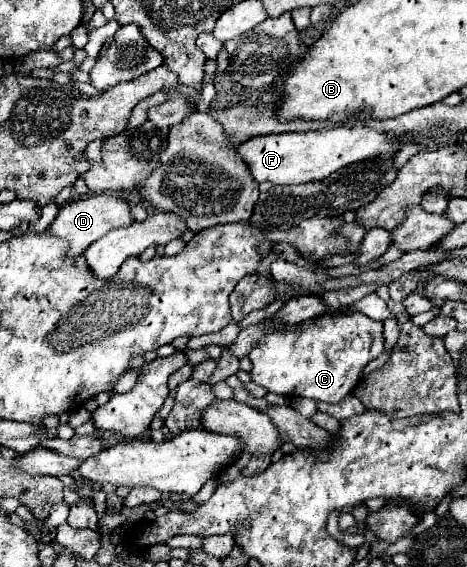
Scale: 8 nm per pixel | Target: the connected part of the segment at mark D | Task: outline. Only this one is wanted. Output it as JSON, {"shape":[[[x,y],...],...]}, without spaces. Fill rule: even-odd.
{"shape":[[[92,195],[64,205],[56,215],[56,219],[52,221],[52,225],[48,227],[48,233],[68,241],[70,243],[68,255],[72,257],[72,255],[82,255],[90,243],[104,237],[108,231],[126,227],[126,225],[130,225],[130,205],[126,201],[118,197],[108,197],[108,195]]]}

